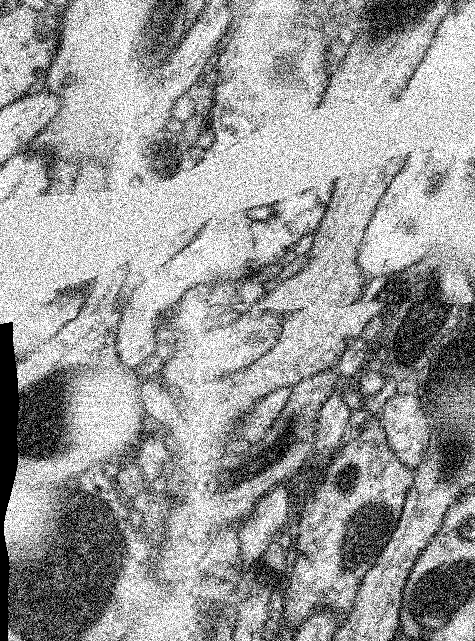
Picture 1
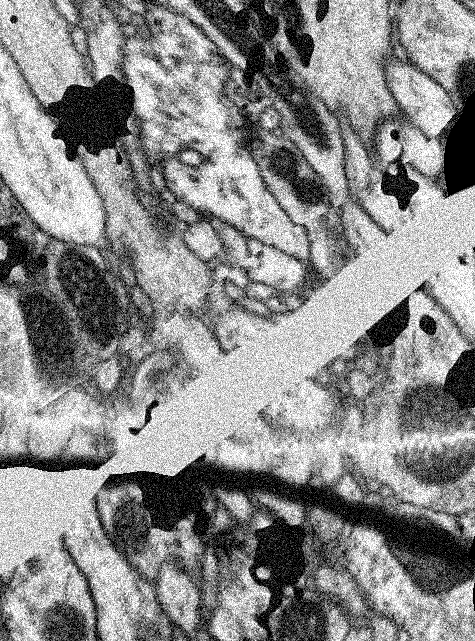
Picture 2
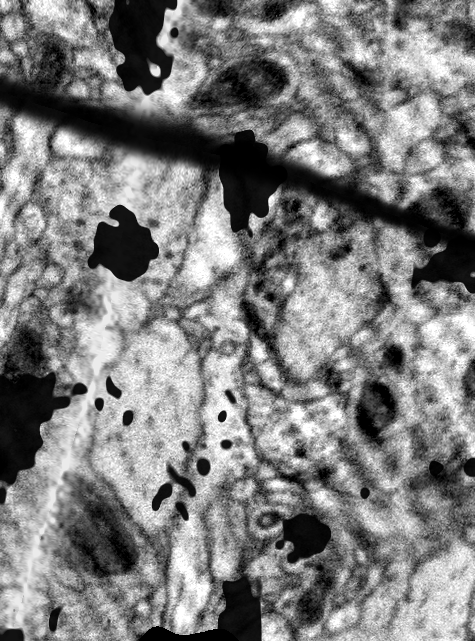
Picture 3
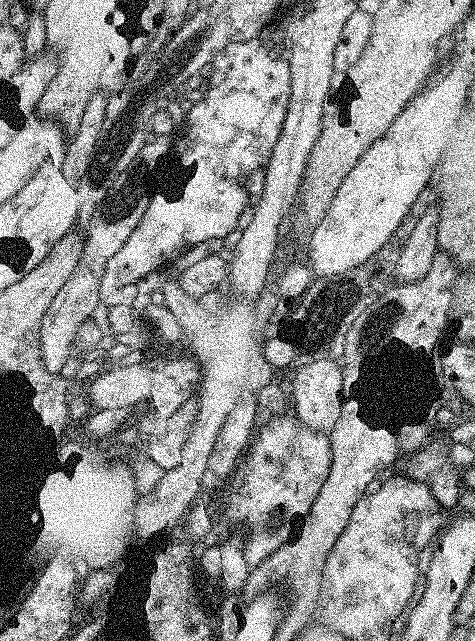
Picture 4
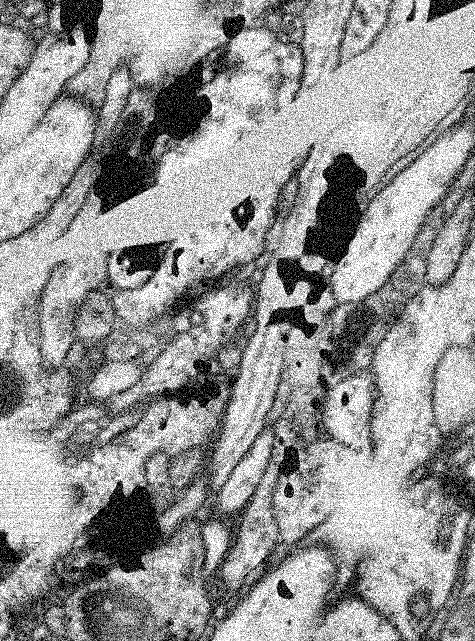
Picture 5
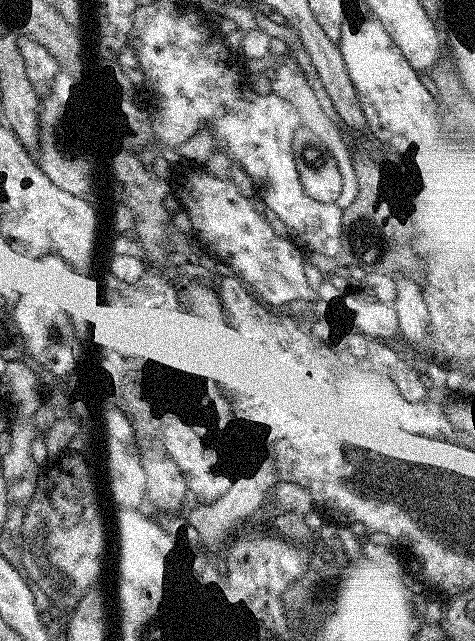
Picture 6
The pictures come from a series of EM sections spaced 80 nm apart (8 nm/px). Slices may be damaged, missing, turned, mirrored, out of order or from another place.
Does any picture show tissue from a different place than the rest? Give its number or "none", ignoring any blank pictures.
3

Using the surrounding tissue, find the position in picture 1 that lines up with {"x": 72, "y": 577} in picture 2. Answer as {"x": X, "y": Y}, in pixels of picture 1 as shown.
{"x": 430, "y": 547}

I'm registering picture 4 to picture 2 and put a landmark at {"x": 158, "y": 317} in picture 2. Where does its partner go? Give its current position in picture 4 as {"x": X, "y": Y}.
{"x": 255, "y": 339}

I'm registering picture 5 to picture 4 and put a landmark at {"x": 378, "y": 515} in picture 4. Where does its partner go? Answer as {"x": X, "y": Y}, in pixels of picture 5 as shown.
{"x": 418, "y": 510}

